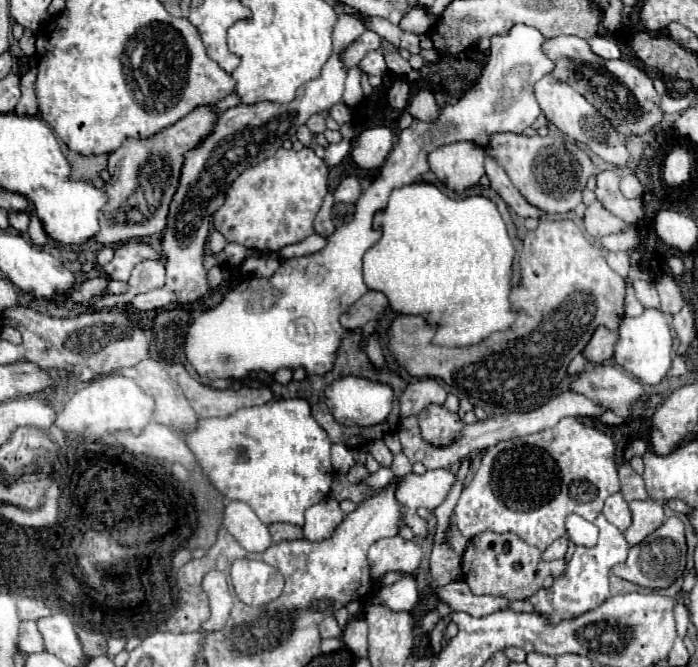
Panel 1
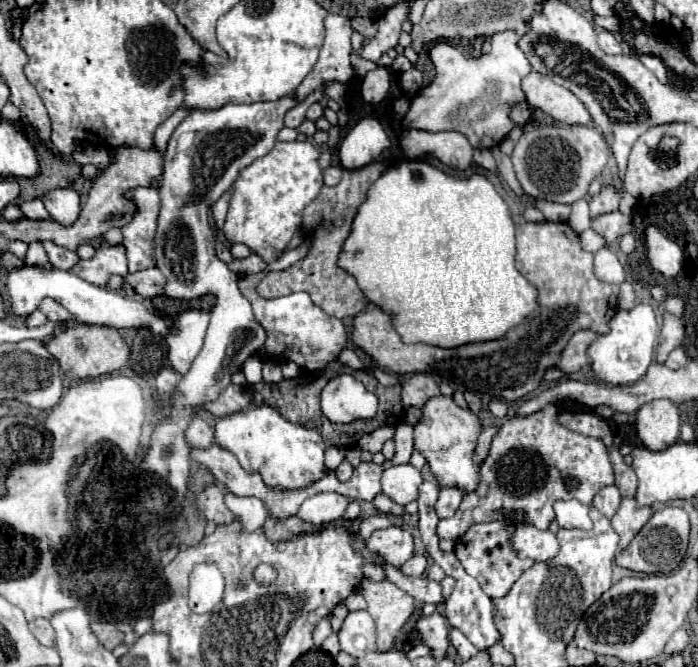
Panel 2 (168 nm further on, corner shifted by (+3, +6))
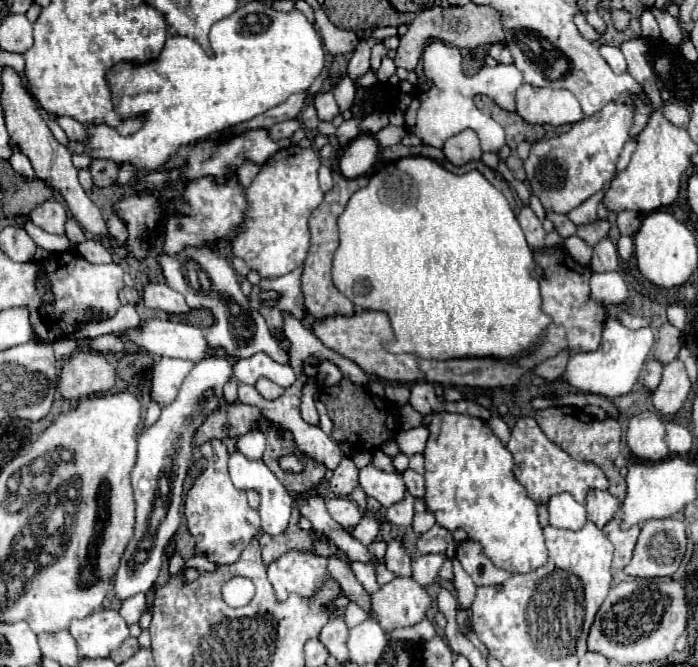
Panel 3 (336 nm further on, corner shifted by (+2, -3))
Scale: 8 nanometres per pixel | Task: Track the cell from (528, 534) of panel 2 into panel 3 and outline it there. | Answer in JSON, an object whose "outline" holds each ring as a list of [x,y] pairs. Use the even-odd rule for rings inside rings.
{"outline":[[[436,413],[432,423],[428,425],[430,437],[424,451],[426,473],[424,473],[424,501],[428,511],[434,513],[436,523],[448,531],[464,529],[468,539],[482,545],[482,553],[500,569],[508,573],[530,573],[542,567],[548,559],[548,549],[544,545],[542,525],[538,523],[536,503],[528,497],[528,491],[514,475],[512,453],[506,445],[492,433],[486,421],[472,415],[458,413]]]}

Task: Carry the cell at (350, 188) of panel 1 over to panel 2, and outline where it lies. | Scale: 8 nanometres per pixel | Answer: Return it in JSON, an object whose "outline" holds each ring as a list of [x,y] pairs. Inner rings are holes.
{"outline":[[[329,166],[325,172],[323,172],[323,178],[325,178],[325,184],[327,186],[335,186],[335,184],[339,184],[339,180],[341,180],[341,176],[343,176],[343,168],[335,168],[335,166]]]}

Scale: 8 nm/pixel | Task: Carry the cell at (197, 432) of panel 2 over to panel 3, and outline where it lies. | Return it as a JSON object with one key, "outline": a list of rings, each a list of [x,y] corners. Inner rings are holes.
{"outline":[[[220,439],[206,441],[200,445],[202,455],[206,457],[206,469],[196,477],[192,489],[186,493],[184,517],[190,533],[196,537],[196,549],[216,565],[230,565],[238,561],[244,545],[260,533],[258,511],[252,509],[246,501],[246,493],[236,489],[228,475],[228,457],[230,451]]]}

